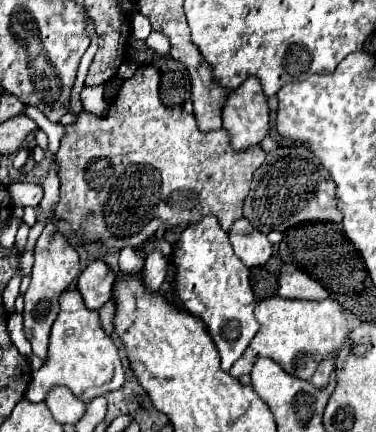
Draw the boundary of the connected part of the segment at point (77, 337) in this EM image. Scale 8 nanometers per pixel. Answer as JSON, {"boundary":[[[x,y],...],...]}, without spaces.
{"boundary":[[[66,290],[60,294],[60,314],[50,330],[48,354],[38,372],[32,374],[26,398],[30,402],[42,402],[54,386],[66,386],[82,402],[90,402],[96,396],[118,390],[124,384],[124,370],[118,356],[118,348],[112,338],[102,330],[96,310],[88,310],[78,290]]]}

